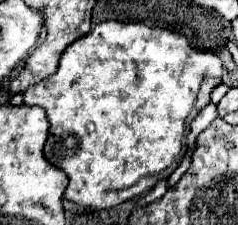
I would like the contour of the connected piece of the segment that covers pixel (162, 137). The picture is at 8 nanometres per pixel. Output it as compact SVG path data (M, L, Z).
M103 21L71 43L61 55L57 73L29 87L23 93L23 101L47 111L51 127L43 153L51 165L69 177L65 197L81 207L109 209L151 191L159 179L175 171L183 155L181 147L189 111L201 87L217 87L221 75L221 59L193 49L185 35L143 23Z

